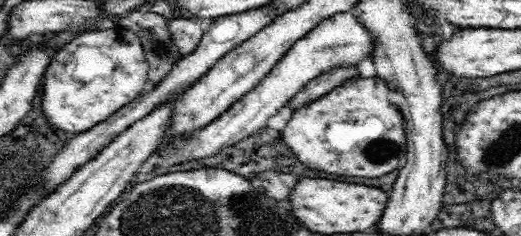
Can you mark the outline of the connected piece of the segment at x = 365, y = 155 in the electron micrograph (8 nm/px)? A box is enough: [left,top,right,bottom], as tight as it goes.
[280,75,408,176]

